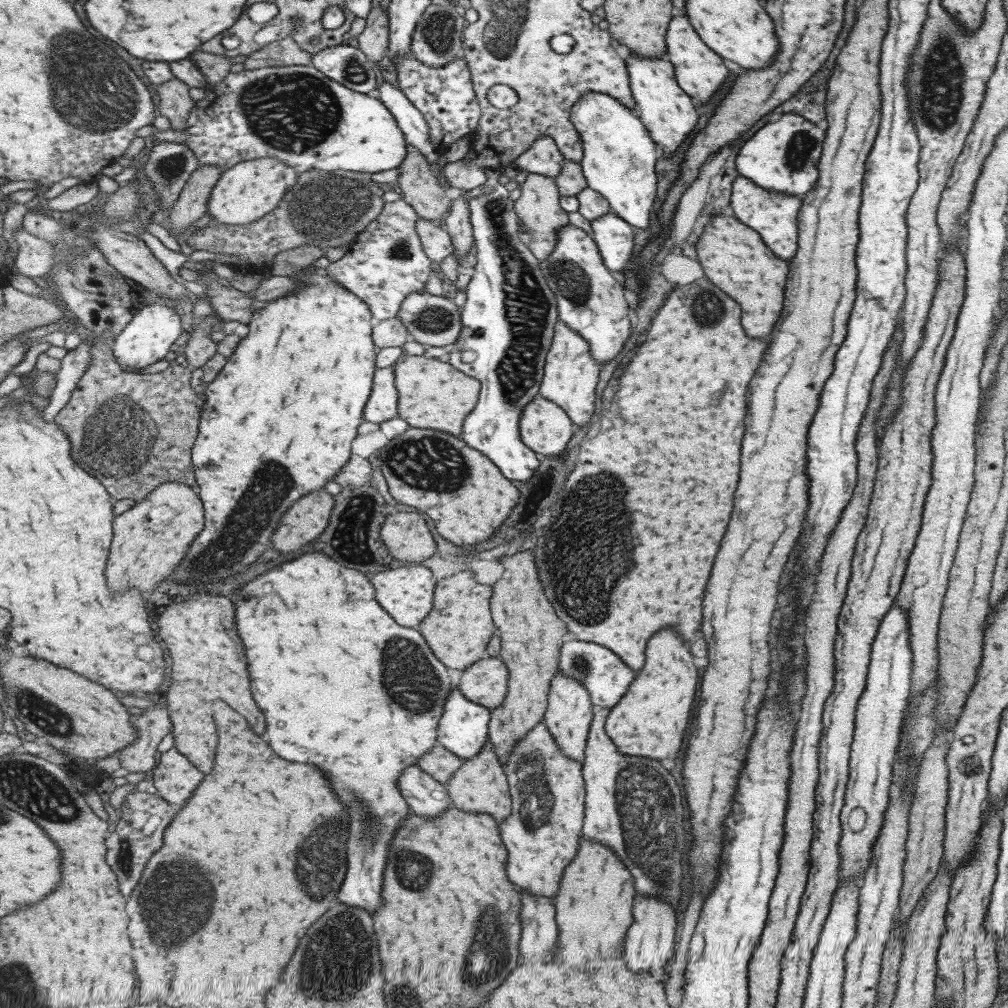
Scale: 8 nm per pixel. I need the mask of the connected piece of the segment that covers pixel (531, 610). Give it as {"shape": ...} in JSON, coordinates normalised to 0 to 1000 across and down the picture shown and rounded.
{"shape":[[[525,546],[513,548],[509,552],[498,552],[494,559],[499,563],[497,575],[493,574],[488,591],[488,610],[490,611],[491,623],[495,623],[495,635],[497,635],[497,655],[501,655],[503,663],[507,663],[507,683],[503,683],[503,694],[498,699],[488,704],[486,714],[486,737],[495,750],[495,755],[500,757],[508,747],[510,739],[517,736],[541,708],[543,693],[545,692],[547,675],[553,667],[556,641],[563,631],[561,619],[551,611],[549,603],[541,595],[539,581],[533,575],[533,565],[529,560],[529,550]]]}

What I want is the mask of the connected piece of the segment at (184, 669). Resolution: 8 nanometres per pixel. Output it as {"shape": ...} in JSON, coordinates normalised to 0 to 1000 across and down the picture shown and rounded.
{"shape":[[[208,588],[189,591],[188,595],[165,602],[158,611],[157,629],[165,638],[171,655],[170,687],[167,700],[170,700],[170,712],[173,715],[174,741],[184,750],[193,754],[195,762],[209,768],[213,760],[215,748],[215,718],[211,712],[211,696],[223,694],[235,706],[241,706],[253,726],[263,726],[263,708],[255,700],[249,688],[247,675],[247,659],[241,643],[241,635],[237,633],[236,622],[233,619],[233,601],[227,593]]]}

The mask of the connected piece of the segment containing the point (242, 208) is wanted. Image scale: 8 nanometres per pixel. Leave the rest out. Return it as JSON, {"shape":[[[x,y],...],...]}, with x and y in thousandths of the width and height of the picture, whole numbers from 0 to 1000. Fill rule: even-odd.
{"shape":[[[274,157],[244,159],[224,169],[215,180],[206,202],[206,212],[210,219],[242,225],[249,223],[272,210],[281,196],[295,183],[296,171]]]}

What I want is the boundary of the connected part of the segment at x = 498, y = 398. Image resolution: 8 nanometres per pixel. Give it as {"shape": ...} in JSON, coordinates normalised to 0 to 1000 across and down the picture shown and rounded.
{"shape":[[[487,168],[484,180],[470,189],[459,189],[457,195],[463,195],[467,204],[467,220],[471,243],[473,243],[473,265],[463,282],[463,300],[457,305],[459,329],[450,342],[443,342],[445,352],[442,355],[451,365],[465,373],[471,373],[479,379],[475,399],[470,408],[462,415],[457,435],[464,441],[482,450],[505,476],[523,476],[533,460],[531,448],[527,448],[516,436],[514,417],[518,405],[534,391],[537,377],[537,365],[541,363],[542,349],[546,345],[554,317],[553,296],[543,284],[541,273],[537,269],[537,260],[526,250],[525,243],[516,231],[514,214],[510,200],[504,195],[503,188],[494,182],[496,174]]]}

